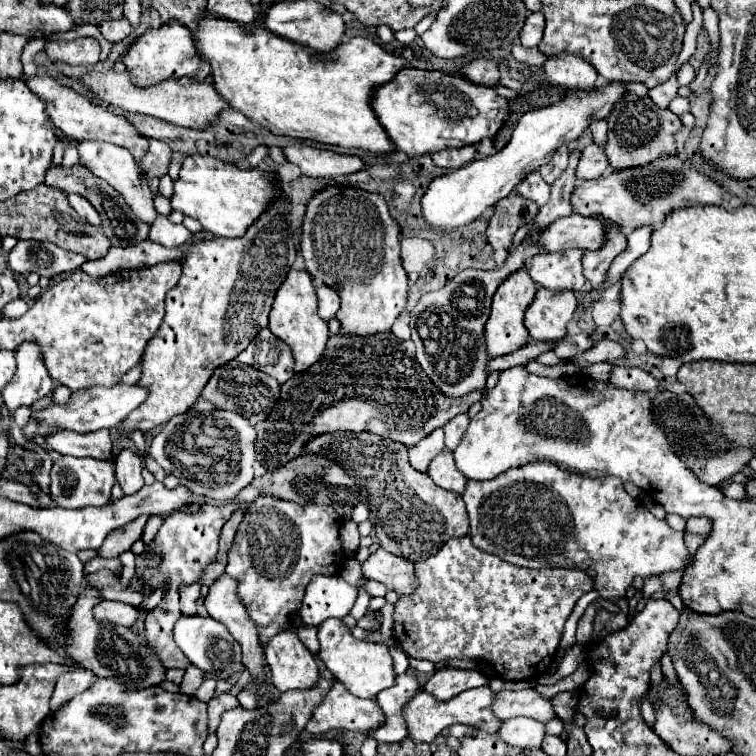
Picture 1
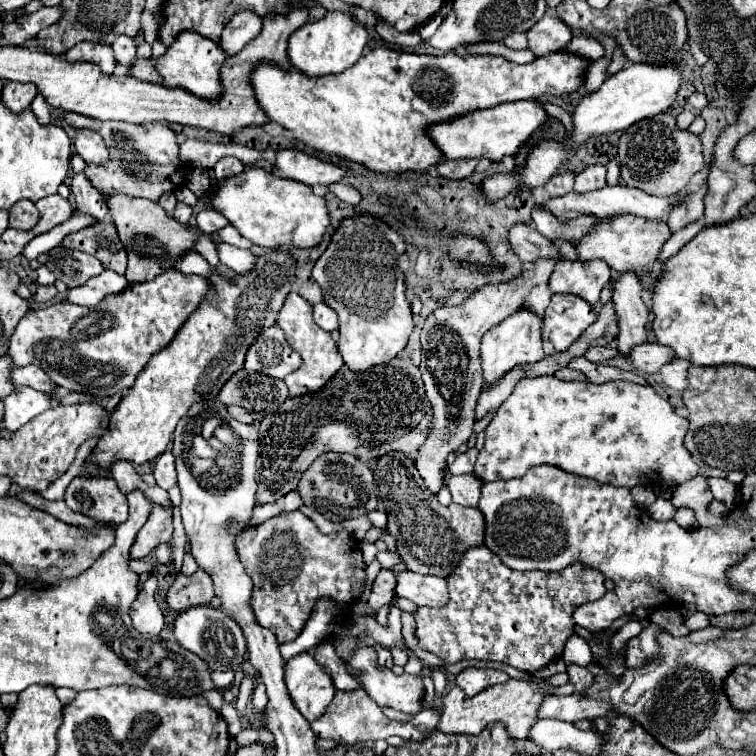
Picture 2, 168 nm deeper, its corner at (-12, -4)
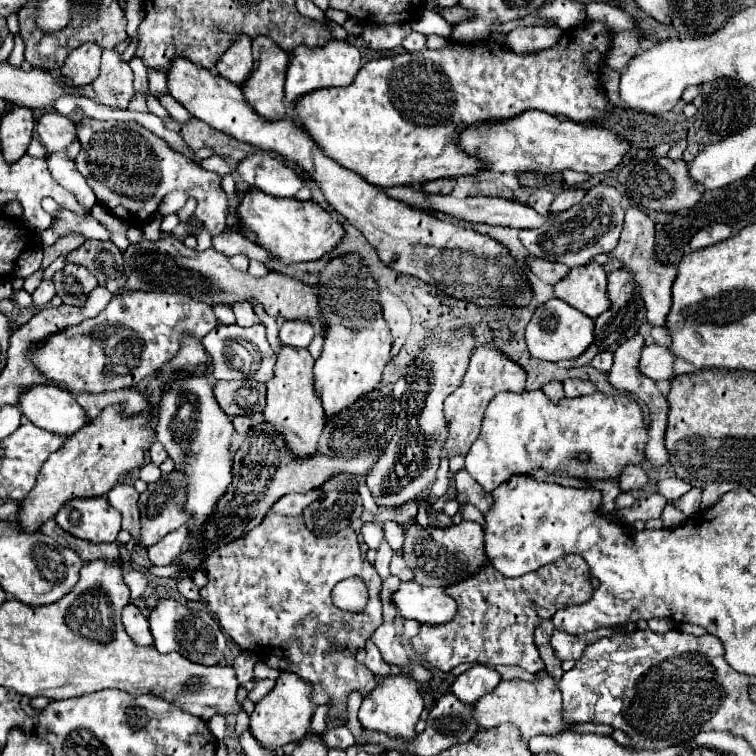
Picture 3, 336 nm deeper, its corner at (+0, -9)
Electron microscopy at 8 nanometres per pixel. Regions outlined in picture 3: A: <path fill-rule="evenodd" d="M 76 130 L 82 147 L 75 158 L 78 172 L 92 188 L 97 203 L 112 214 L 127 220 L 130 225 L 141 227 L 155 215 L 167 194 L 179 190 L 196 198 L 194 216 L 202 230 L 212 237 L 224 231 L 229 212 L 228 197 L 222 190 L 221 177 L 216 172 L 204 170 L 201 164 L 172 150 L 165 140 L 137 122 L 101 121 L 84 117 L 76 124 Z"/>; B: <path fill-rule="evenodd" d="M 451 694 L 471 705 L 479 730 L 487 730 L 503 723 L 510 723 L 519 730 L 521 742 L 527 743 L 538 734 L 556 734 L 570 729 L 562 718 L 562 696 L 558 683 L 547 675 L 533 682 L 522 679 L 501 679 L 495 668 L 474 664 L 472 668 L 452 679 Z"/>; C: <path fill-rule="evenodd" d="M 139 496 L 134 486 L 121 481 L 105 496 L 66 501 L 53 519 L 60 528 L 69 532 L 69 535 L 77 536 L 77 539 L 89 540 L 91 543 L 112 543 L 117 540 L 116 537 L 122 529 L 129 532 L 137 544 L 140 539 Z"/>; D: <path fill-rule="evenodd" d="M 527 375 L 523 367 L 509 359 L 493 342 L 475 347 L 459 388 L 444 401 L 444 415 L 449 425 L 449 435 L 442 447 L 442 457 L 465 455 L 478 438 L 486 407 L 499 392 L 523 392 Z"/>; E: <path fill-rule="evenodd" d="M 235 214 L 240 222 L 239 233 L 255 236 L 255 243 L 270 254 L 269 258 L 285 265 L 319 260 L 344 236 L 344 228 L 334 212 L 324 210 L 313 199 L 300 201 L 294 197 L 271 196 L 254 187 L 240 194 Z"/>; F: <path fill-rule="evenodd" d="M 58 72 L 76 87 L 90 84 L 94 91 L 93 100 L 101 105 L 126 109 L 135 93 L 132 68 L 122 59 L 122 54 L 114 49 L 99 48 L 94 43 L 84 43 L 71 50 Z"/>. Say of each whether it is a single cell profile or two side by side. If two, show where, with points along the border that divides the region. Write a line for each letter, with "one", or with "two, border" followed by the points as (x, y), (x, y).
A: one
B: two, border (501, 679), (491, 691), (484, 693), (471, 705)
C: two, border (105, 496), (107, 501), (120, 515), (121, 528)
D: one
E: one
F: two, border (103, 49), (100, 57), (99, 74), (91, 84)

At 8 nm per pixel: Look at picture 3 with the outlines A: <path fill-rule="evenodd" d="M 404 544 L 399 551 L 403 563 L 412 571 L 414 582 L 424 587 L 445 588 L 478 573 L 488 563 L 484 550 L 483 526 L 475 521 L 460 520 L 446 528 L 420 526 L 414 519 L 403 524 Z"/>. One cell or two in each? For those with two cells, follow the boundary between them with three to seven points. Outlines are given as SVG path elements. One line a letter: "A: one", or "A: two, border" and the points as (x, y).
A: one

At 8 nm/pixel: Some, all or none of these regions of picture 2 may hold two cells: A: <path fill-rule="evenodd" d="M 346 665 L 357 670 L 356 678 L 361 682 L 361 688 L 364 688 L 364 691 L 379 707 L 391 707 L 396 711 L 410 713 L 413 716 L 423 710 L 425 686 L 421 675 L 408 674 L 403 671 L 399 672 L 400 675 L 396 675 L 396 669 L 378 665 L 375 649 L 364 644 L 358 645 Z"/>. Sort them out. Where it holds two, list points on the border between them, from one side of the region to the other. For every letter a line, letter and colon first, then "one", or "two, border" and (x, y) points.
A: one

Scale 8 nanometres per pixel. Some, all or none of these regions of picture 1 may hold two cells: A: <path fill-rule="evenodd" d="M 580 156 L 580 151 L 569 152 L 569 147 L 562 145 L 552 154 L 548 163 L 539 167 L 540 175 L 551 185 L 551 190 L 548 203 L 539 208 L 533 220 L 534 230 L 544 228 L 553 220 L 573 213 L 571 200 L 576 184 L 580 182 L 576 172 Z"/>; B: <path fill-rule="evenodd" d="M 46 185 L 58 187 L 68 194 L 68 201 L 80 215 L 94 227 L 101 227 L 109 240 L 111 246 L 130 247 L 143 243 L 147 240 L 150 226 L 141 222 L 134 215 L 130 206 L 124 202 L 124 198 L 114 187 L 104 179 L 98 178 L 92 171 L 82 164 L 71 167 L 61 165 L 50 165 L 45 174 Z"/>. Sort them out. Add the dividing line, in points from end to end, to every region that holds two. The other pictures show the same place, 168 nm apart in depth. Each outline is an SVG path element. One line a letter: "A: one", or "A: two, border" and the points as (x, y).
A: two, border (569, 152), (565, 169), (551, 185)
B: two, border (68, 194), (72, 192), (81, 194), (99, 214), (101, 226)

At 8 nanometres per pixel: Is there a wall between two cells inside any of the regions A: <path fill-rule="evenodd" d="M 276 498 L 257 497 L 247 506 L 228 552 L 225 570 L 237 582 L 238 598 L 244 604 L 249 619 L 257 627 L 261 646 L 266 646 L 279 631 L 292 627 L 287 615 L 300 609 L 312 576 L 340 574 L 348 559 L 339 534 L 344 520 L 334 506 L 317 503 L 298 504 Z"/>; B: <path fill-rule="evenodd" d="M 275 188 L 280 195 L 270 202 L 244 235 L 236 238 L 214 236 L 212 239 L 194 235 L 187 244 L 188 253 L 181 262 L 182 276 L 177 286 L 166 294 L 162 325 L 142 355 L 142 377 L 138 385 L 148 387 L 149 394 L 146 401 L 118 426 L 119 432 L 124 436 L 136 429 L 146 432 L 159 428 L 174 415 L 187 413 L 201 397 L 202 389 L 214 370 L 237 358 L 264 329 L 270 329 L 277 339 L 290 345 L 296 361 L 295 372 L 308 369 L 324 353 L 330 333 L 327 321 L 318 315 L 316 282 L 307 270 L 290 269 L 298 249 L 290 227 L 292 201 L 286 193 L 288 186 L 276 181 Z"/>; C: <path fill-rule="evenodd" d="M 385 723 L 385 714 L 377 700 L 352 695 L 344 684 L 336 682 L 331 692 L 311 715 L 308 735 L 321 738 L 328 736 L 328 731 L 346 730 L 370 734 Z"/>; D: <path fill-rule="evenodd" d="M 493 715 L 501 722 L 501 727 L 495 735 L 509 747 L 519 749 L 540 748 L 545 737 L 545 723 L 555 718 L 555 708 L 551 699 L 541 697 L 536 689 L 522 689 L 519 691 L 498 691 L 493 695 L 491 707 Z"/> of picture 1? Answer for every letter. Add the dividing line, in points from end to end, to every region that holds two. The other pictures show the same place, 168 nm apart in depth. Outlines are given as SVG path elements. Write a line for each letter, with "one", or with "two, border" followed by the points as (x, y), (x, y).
A: one
B: two, border (291, 270), (275, 291), (268, 313), (267, 327)
C: one
D: two, border (501, 722), (507, 718), (521, 715), (544, 723)

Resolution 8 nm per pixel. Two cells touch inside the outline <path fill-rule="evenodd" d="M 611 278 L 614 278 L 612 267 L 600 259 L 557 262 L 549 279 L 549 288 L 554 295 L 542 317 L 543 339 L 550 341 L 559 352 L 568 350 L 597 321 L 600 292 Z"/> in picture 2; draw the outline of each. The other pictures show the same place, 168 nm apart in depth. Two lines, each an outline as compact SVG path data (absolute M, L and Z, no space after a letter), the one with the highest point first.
M600 259L576 262L563 260L556 263L549 279L551 292L554 294L572 294L600 307L600 292L611 278L612 267Z
M554 294L543 314L542 337L564 352L597 321L598 309L572 294Z

